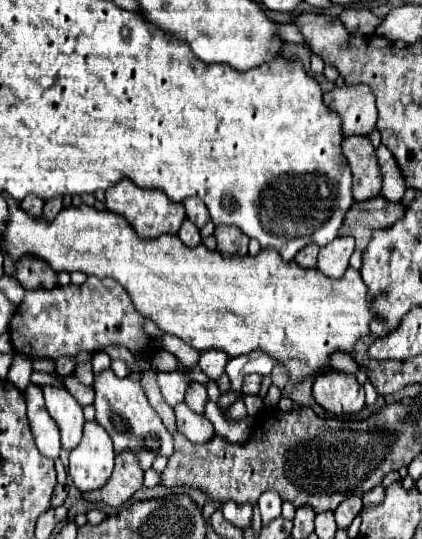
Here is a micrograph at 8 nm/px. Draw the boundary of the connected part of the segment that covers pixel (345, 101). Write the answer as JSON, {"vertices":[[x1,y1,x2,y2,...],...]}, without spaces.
{"vertices":[[343,85,323,95,325,105,341,117,343,137,367,135,375,129,377,109,371,87,367,85]]}

